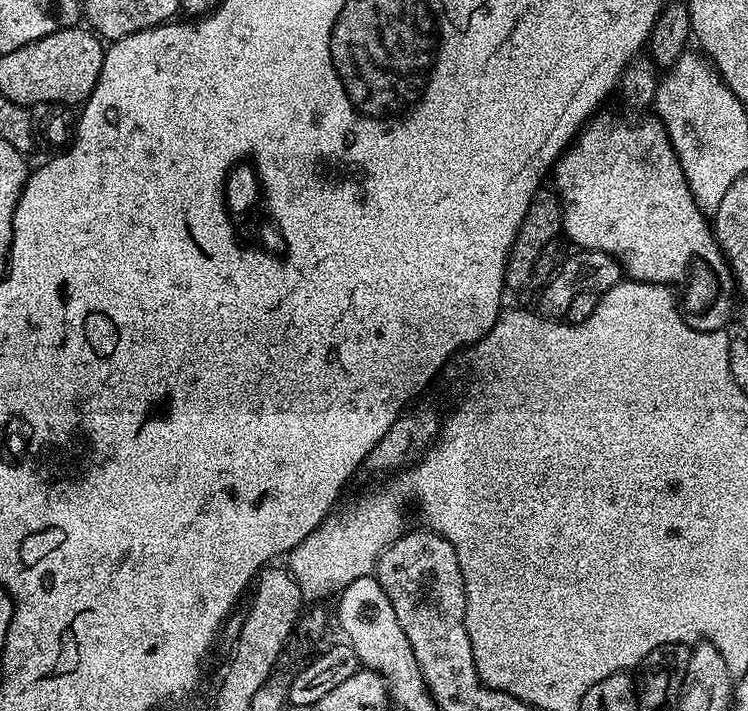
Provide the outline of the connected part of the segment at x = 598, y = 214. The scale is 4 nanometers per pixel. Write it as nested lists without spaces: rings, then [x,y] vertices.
[[[608,110],[601,111],[562,153],[554,169],[554,192],[564,210],[562,232],[576,243],[577,249],[613,256],[621,269],[641,284],[676,286],[679,280],[684,280],[682,311],[689,326],[700,332],[718,332],[728,320],[732,267],[716,241],[709,217],[690,192],[664,123],[655,115],[648,115],[645,120],[627,120],[624,116],[611,116]]]

